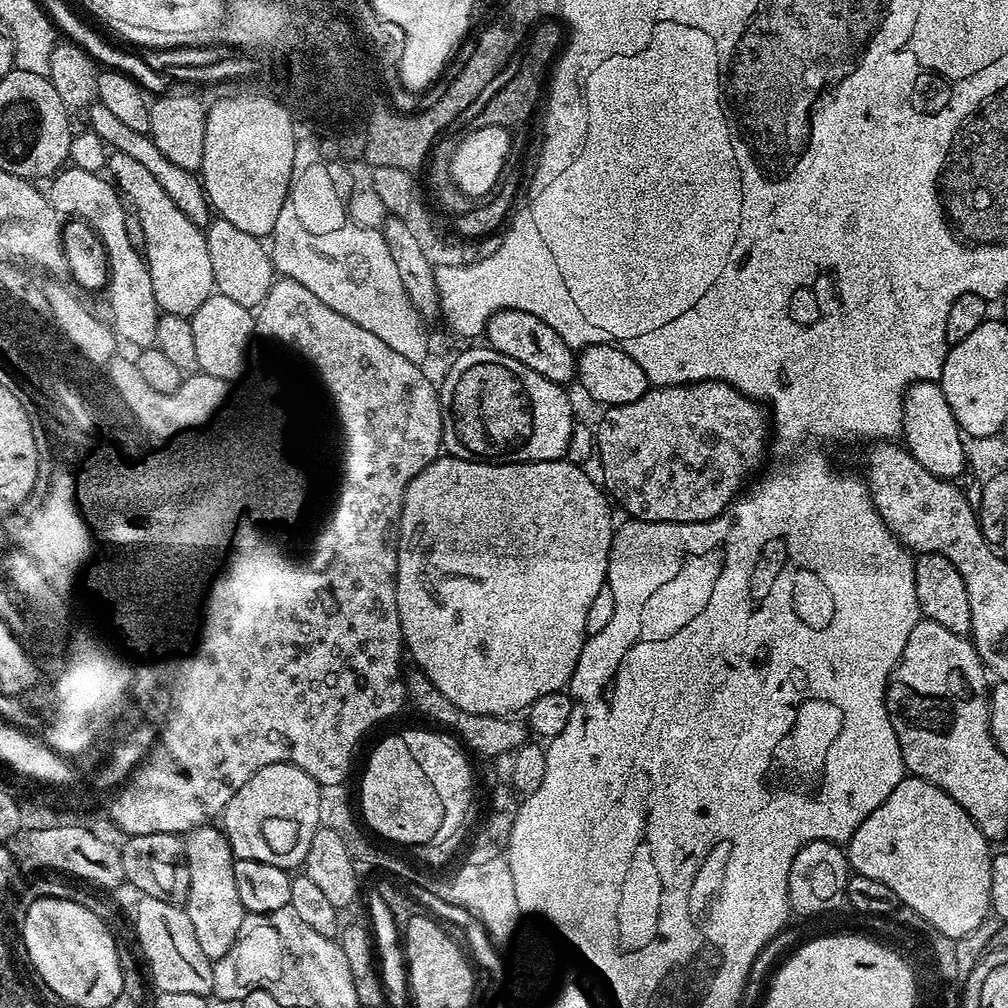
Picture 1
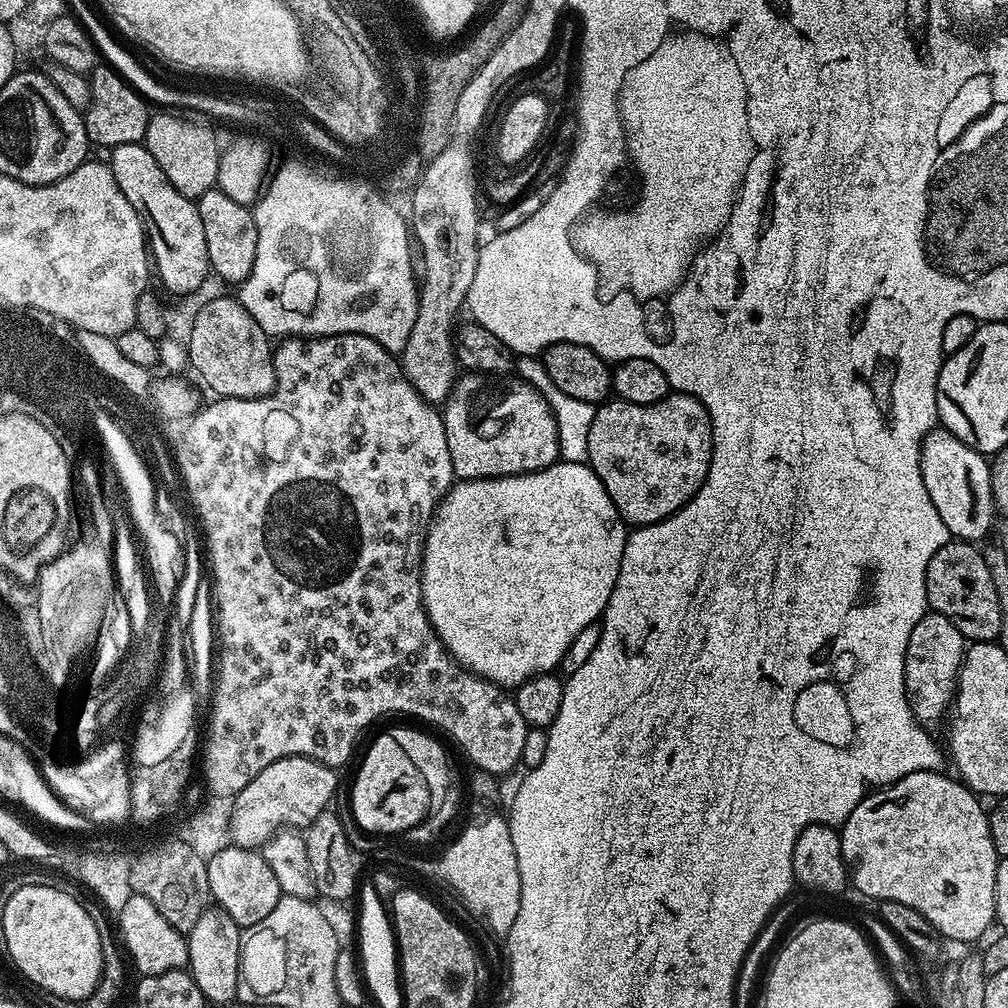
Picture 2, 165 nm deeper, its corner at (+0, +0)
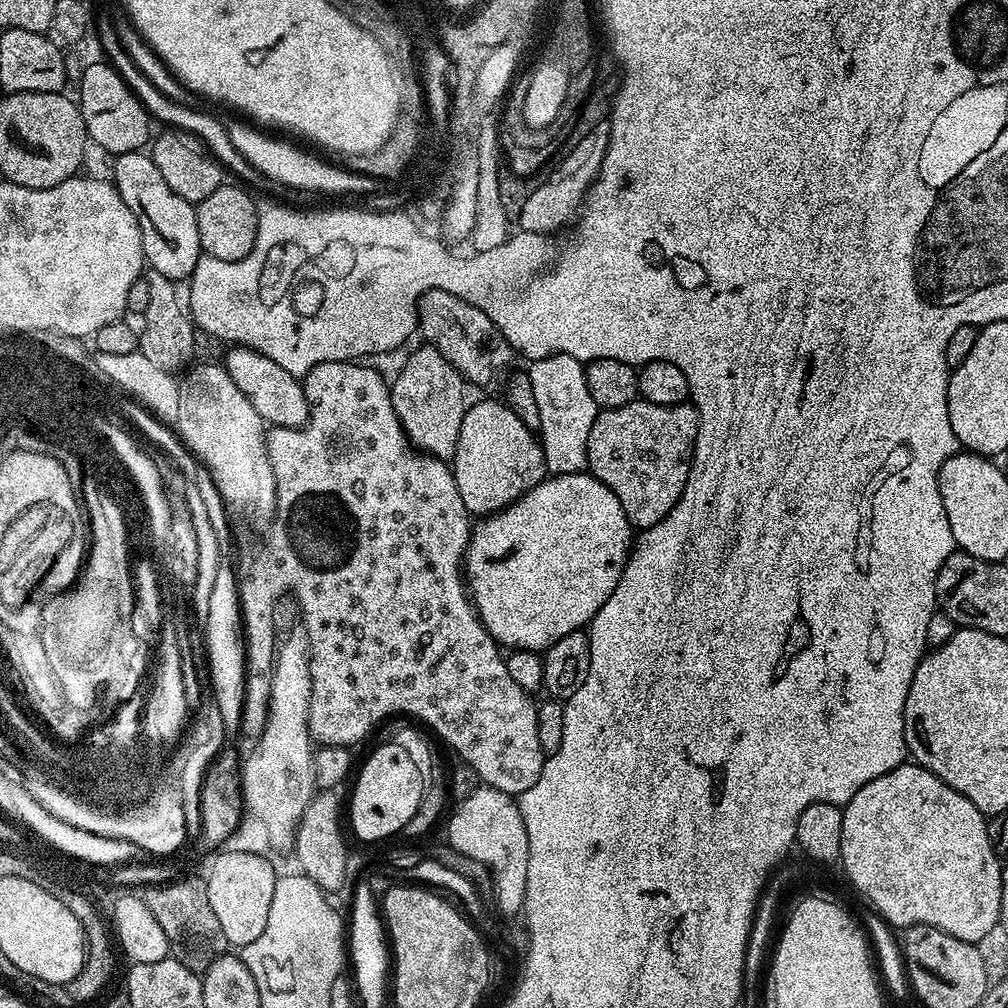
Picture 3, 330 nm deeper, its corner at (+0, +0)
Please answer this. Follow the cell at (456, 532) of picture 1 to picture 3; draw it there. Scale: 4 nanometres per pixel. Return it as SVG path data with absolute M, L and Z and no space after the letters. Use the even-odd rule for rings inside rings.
M587 471L570 473L565 476L549 475L538 486L531 488L522 498L514 501L509 508L504 508L501 512L493 512L492 515L483 517L477 524L480 525L477 528L475 525L471 529L462 561L462 568L466 573L466 587L476 609L476 615L484 624L484 629L495 638L497 645L508 650L543 653L551 644L558 642L558 638L571 632L579 632L585 626L591 625L592 619L596 617L598 610L606 602L606 598L610 598L614 586L618 586L630 555L630 549L634 544L634 529L622 510L622 502L618 502L615 494L602 481Z

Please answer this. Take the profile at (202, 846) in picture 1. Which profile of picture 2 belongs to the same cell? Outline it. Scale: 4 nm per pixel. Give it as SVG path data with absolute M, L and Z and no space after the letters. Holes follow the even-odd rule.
M209 906L205 908L202 918L198 918L197 925L194 930L187 933L188 941L188 963L192 976L198 982L198 986L202 990L205 1001L209 1005L212 1004L228 1004L236 996L236 991L241 991L242 977L240 974L240 937L242 929L240 925L234 922L234 918L230 918L230 914L219 906Z

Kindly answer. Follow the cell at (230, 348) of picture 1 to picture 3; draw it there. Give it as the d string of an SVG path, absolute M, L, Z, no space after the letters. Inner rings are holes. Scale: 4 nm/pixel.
M243 346L229 347L228 357L222 360L234 385L249 399L251 406L269 425L278 428L303 428L308 422L308 403L304 397L303 383L291 376L278 362L260 352Z

